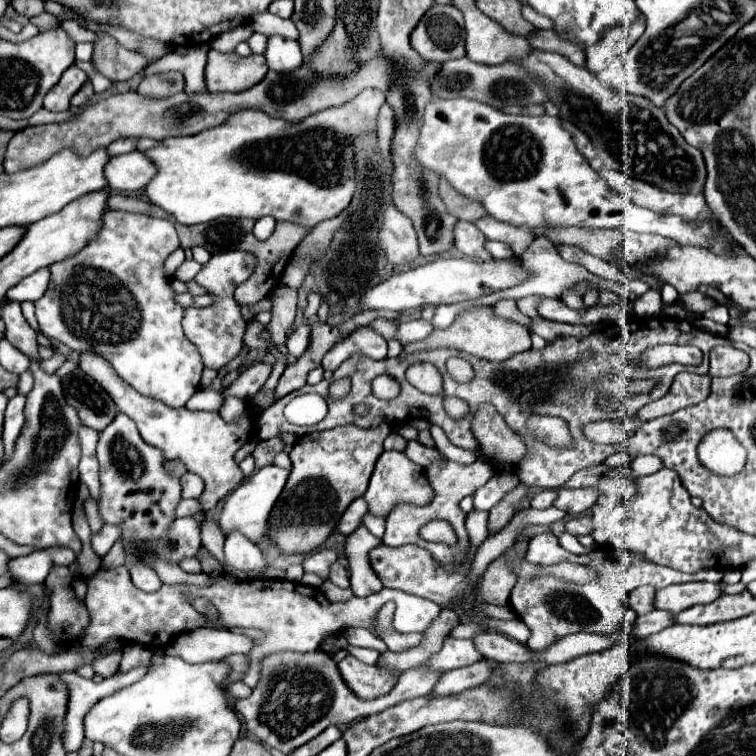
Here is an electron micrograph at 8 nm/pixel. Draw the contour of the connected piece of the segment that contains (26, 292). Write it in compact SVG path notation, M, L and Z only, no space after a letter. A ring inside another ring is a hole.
M39 269L35 273L31 273L29 277L21 279L15 287L11 287L7 291L7 299L9 301L37 301L45 289L47 289L47 283L49 283L49 269Z

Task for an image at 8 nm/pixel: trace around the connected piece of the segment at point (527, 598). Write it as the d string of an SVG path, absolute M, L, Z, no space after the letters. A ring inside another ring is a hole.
M551 533L537 535L533 541L529 541L527 549L527 563L531 565L557 565L561 561L569 563L583 563L585 567L591 567L593 571L599 571L597 583L585 583L585 585L575 585L575 583L565 583L555 577L531 577L531 579L519 579L511 591L511 607L517 611L517 615L523 619L523 623L529 627L531 637L527 645L531 649L545 649L553 641L577 633L577 631L589 631L589 633L615 633L623 627L623 617L625 617L625 597L641 587L641 585L653 585L657 589L667 587L671 583L685 583L685 581L711 581L719 583L723 579L723 573L719 569L703 569L693 575L685 575L679 571L671 569L659 569L659 565L647 563L641 557L623 551L617 557L609 557L605 551L597 549L589 555L573 555L565 551L557 537Z

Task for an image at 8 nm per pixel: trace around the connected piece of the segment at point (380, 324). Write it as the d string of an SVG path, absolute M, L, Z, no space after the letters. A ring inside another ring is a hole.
M375 319L375 321L371 323L371 327L373 327L375 331L379 331L387 341L389 341L389 339L395 339L395 335L397 335L397 323L395 323L395 321L389 321L389 319Z

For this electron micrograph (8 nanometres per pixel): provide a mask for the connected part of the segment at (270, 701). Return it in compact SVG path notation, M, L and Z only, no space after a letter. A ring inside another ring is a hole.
M321 649L309 653L271 653L261 661L261 679L257 687L247 699L239 699L235 703L235 711L251 737L259 739L267 747L289 753L295 747L301 747L303 743L317 737L319 731L329 725L347 725L355 719L381 713L387 707L393 707L395 703L427 695L437 683L439 675L441 673L429 673L423 667L409 669L401 675L399 683L387 695L373 701L365 701L359 699L347 687L347 683L343 683L333 655L323 653Z

